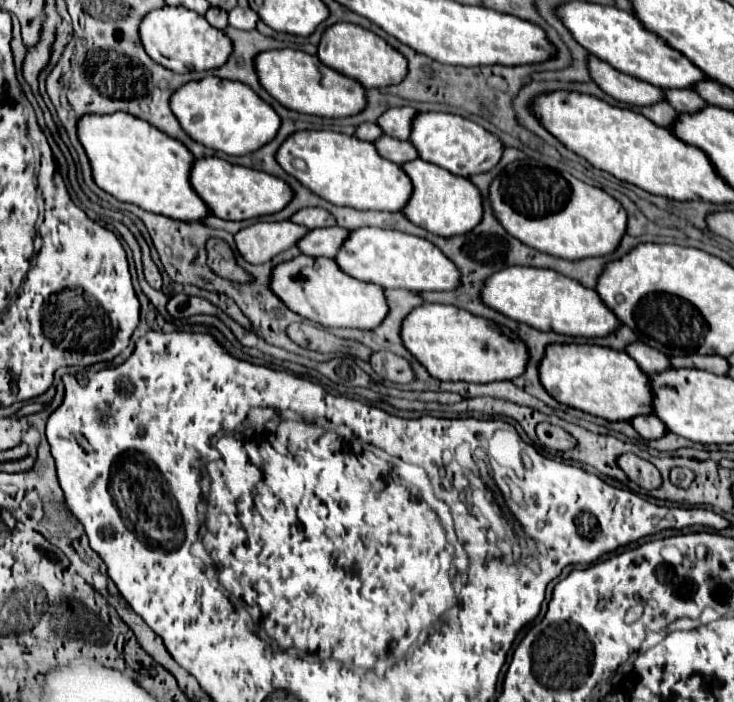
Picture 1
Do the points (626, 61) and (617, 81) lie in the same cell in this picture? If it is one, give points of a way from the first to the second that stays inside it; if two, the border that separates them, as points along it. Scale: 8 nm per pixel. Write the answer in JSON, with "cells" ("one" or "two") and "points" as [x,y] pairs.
{"cells":"two","points":[[591,55],[609,62],[610,66],[617,67],[624,74],[634,75],[634,78],[645,80],[651,85],[664,89]]}

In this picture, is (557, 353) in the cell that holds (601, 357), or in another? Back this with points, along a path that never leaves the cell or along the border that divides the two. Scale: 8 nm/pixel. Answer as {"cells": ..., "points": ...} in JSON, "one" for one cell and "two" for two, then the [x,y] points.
{"cells":"one","points":[[579,354]]}

